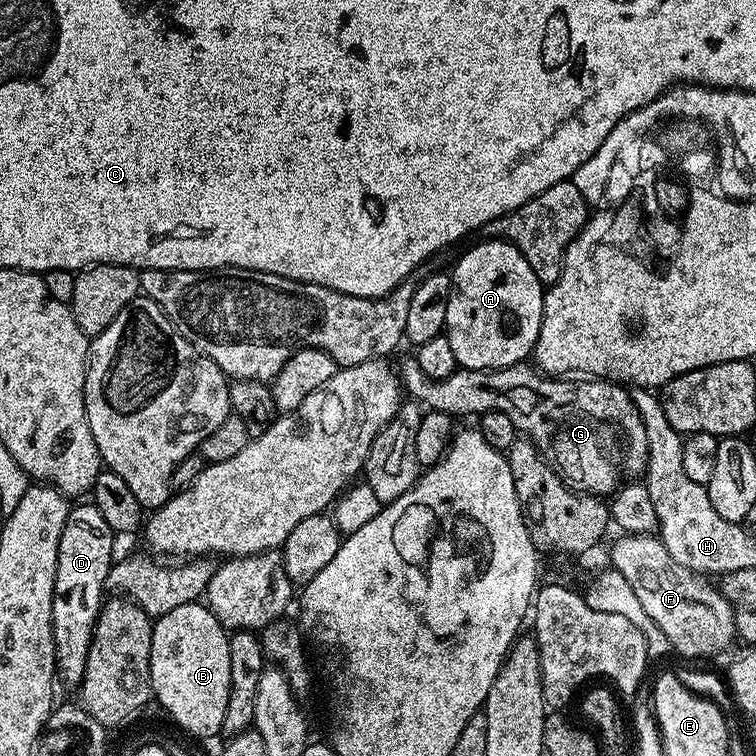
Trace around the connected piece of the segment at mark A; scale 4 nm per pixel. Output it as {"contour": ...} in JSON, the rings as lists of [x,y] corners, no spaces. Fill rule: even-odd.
{"contour":[[[484,238],[481,241],[469,252],[462,253],[456,269],[451,269],[452,293],[446,306],[444,332],[450,338],[450,347],[454,349],[454,358],[459,367],[488,372],[491,368],[523,364],[533,355],[538,330],[542,326],[546,288],[538,274],[530,270],[530,262],[518,254],[513,244],[499,238]]]}

